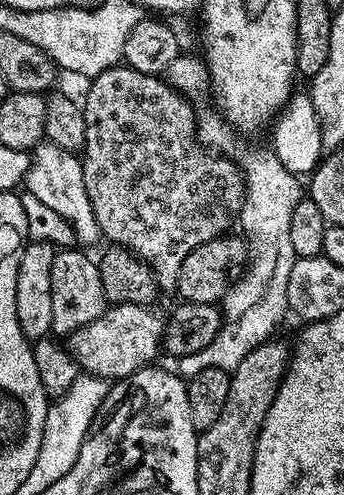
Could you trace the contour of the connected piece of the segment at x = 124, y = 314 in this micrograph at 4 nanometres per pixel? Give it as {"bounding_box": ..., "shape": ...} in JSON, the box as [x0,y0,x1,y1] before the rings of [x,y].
{"bounding_box":[67,305,163,383],"shape":[[[109,305],[95,323],[87,323],[87,327],[79,327],[79,331],[68,334],[67,348],[69,354],[81,365],[84,372],[101,377],[104,381],[116,383],[124,377],[130,377],[135,371],[152,366],[161,349],[163,332],[162,318],[153,314],[152,308],[143,305]]]}

